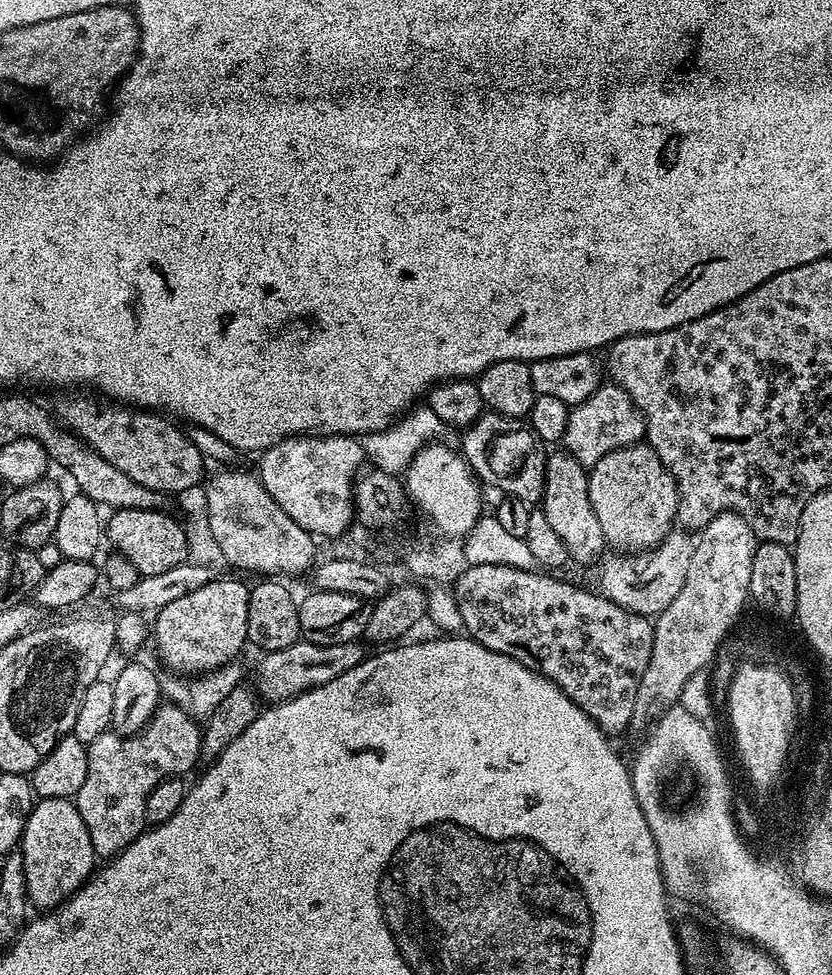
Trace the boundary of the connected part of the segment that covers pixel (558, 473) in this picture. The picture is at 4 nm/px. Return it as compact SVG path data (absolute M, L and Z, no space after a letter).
M556 451L544 461L542 510L546 514L546 522L550 522L558 538L562 538L562 546L566 546L569 561L573 565L584 564L592 559L595 561L605 551L606 541L602 525L594 514L594 506L590 506L589 469L583 468L569 452Z

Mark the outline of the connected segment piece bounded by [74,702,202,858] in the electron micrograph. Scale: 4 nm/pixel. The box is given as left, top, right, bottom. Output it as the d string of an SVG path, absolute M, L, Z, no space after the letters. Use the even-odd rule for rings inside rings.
M164 702L157 708L146 727L135 736L120 736L109 730L94 738L94 742L88 745L86 782L82 782L82 790L78 790L74 803L78 814L82 814L82 822L86 822L86 830L90 830L90 842L97 857L117 856L119 852L126 850L126 846L130 846L130 842L142 835L146 830L146 798L150 798L150 790L154 790L158 782L169 780L172 776L183 777L184 772L201 763L201 733L201 725L190 714L186 714L177 704Z

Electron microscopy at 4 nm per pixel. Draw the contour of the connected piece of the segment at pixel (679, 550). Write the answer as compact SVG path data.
M673 530L661 544L646 552L601 555L592 576L595 591L627 612L655 618L677 597L689 569L693 543L693 537L687 531Z

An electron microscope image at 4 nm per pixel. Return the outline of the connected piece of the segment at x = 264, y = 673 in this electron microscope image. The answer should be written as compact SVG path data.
M301 639L295 644L286 646L286 650L265 652L259 657L260 665L256 668L254 681L259 699L268 700L264 702L291 700L293 696L300 696L303 692L322 686L326 682L334 682L334 678L346 674L346 670L354 670L354 666L358 666L366 659L363 647L365 648L365 645L356 640L320 645Z

